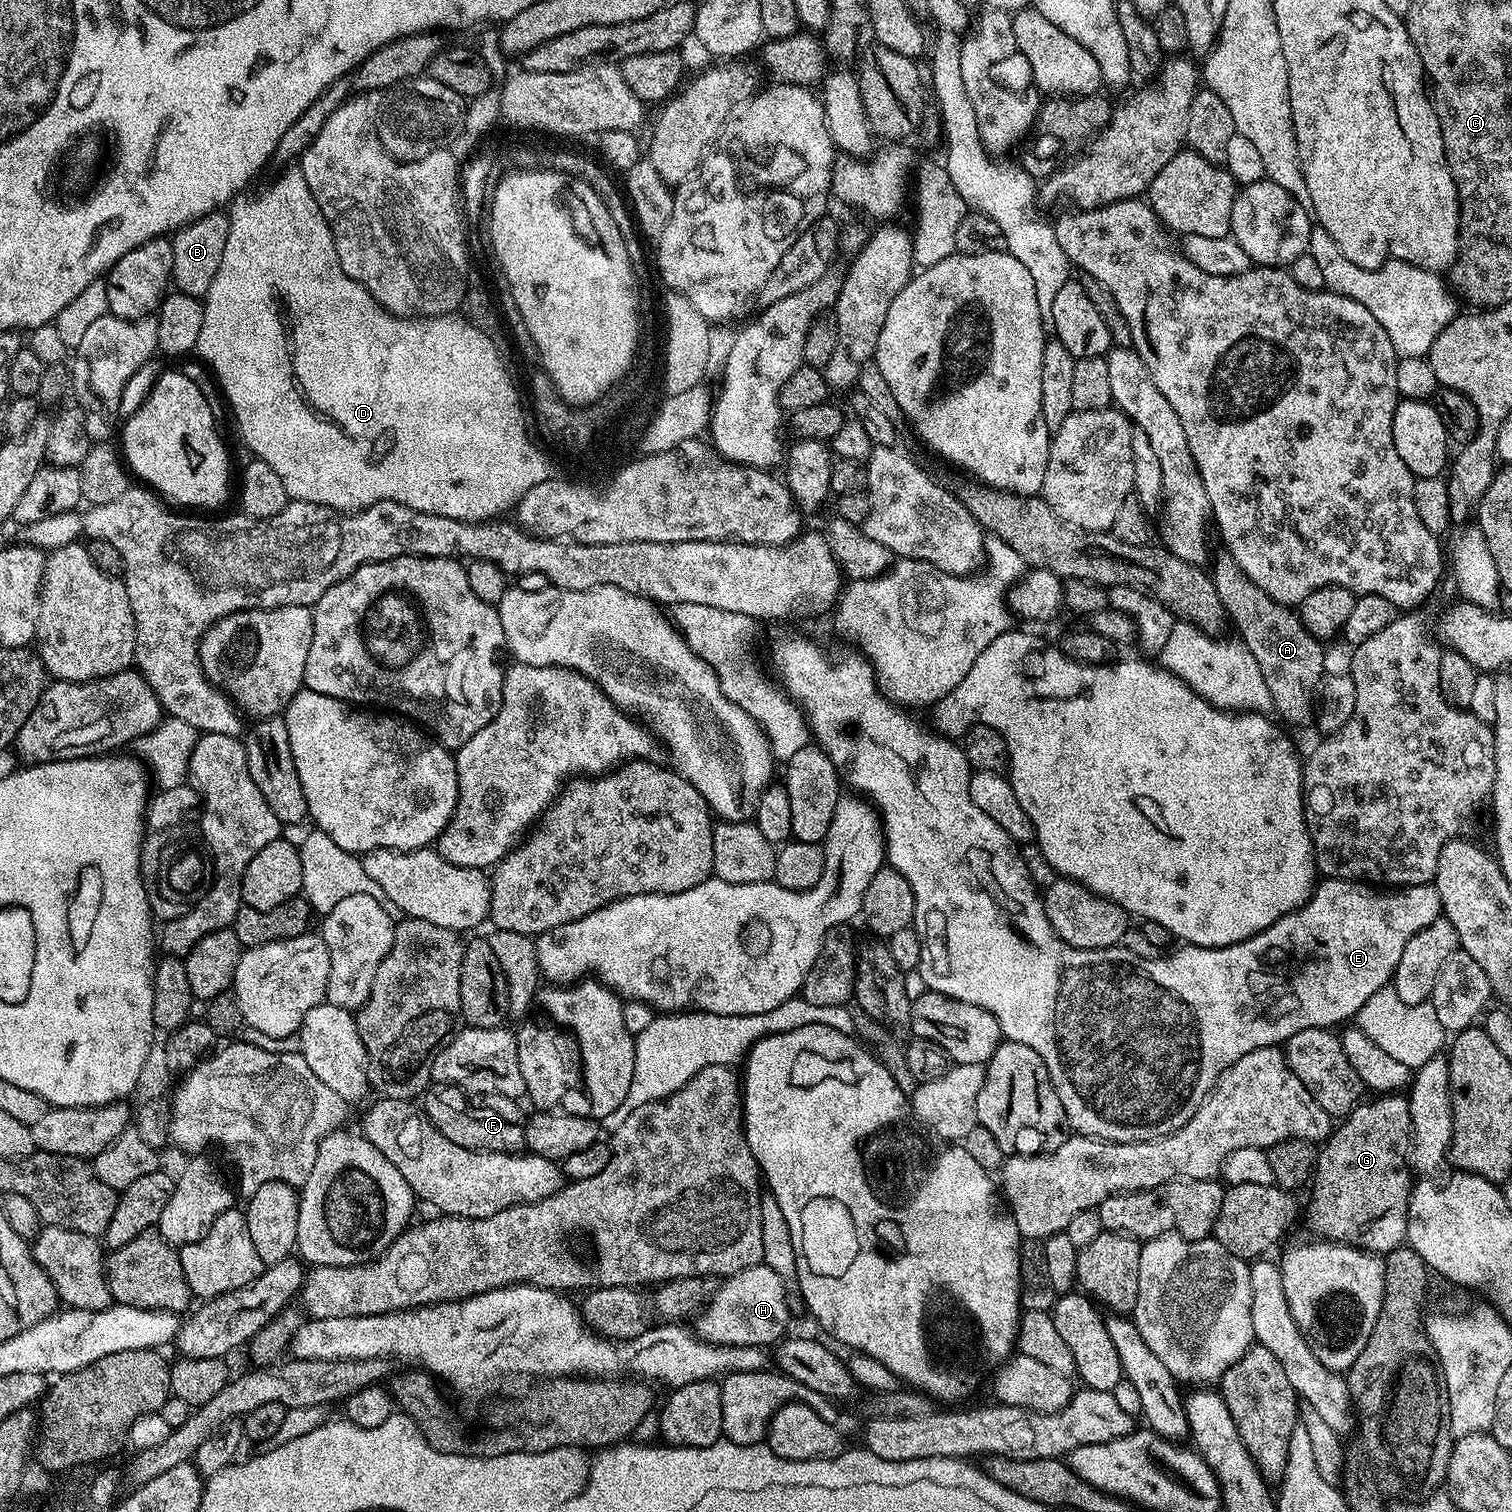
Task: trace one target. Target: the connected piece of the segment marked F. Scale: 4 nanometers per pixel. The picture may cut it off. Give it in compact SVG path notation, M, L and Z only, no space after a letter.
M433 1083L428 1091L422 1097L423 1115L428 1117L435 1128L442 1135L450 1138L450 1142L454 1142L463 1148L472 1148L476 1152L515 1152L519 1153L525 1147L524 1143L524 1125L526 1123L526 1112L523 1112L517 1101L506 1098L505 1096L497 1096L494 1092L481 1091L480 1096L467 1096L463 1087L455 1084L437 1084Z

